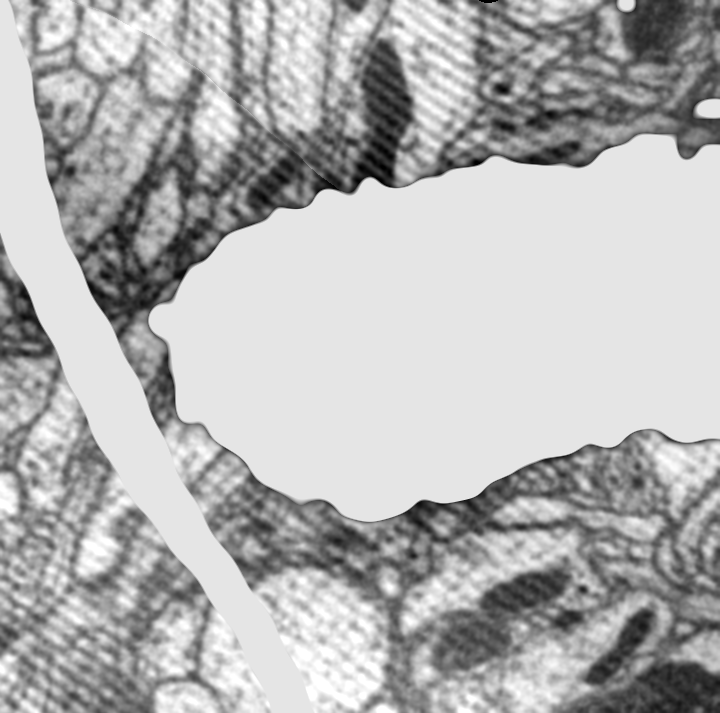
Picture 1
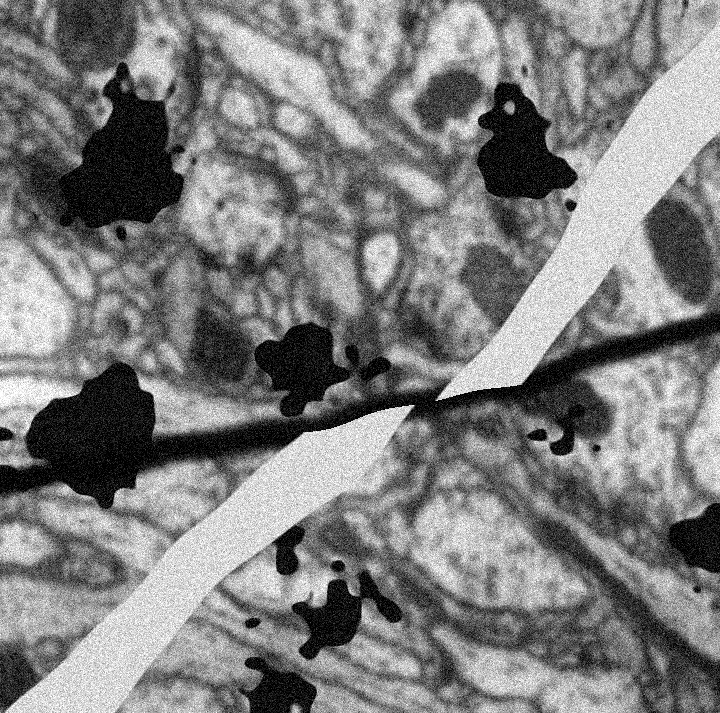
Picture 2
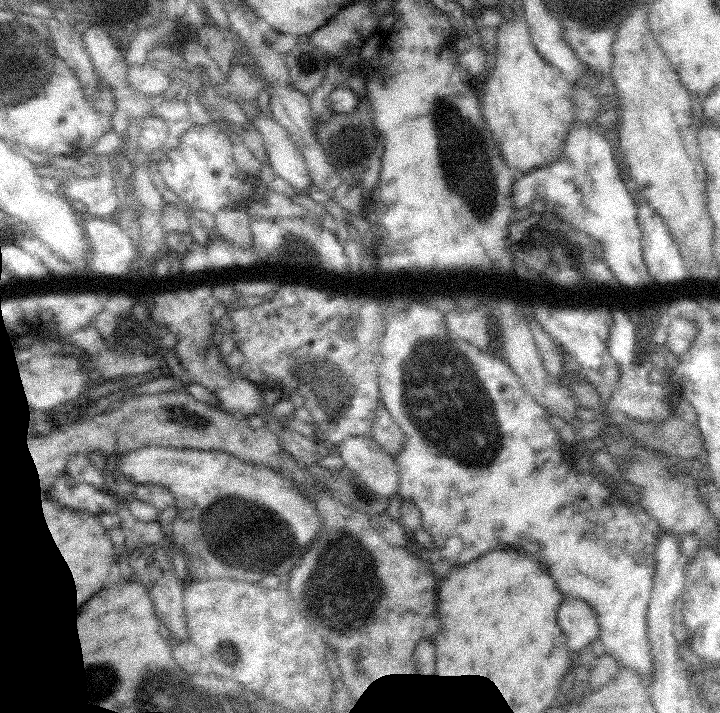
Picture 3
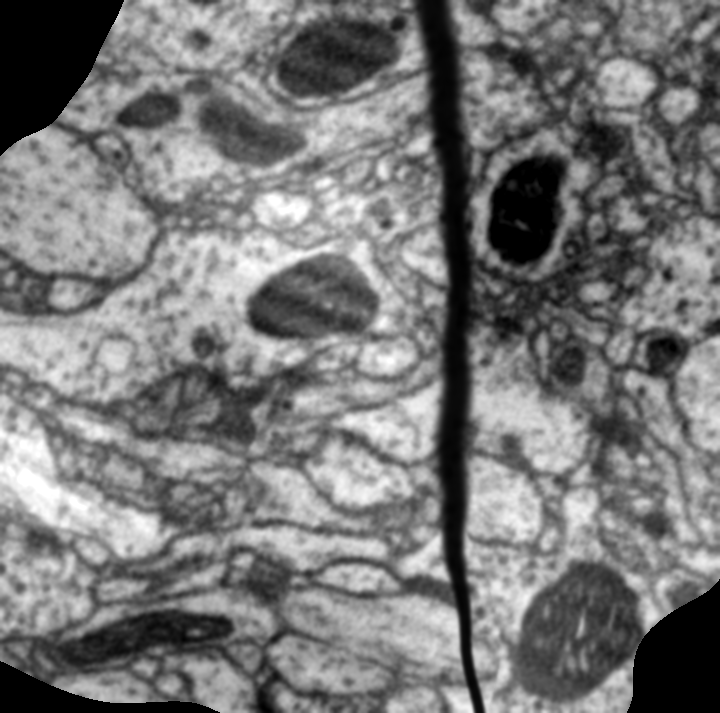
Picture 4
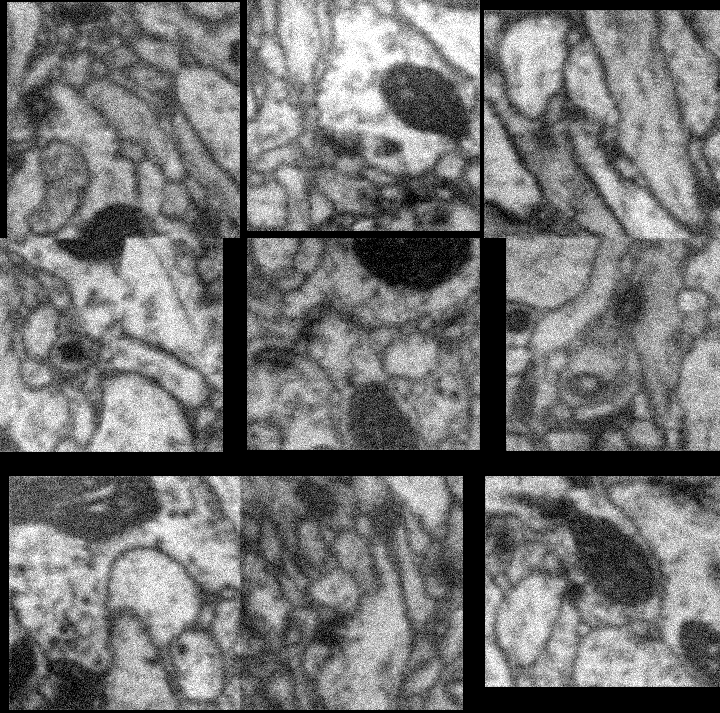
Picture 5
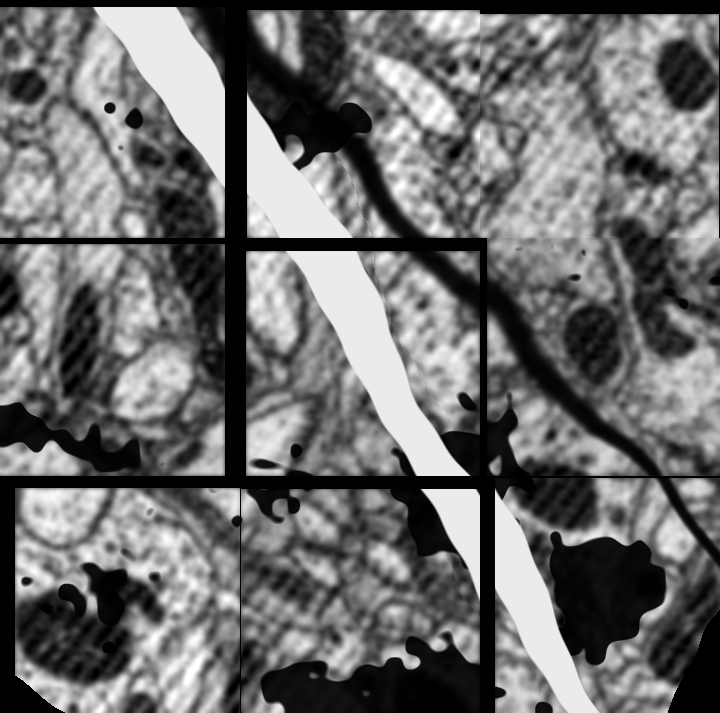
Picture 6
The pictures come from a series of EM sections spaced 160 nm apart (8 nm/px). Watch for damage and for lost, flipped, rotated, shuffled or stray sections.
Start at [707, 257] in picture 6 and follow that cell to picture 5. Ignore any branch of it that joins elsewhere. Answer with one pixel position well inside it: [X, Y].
[527, 615]

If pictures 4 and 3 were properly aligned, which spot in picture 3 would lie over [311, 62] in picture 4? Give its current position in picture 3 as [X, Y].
[247, 540]

